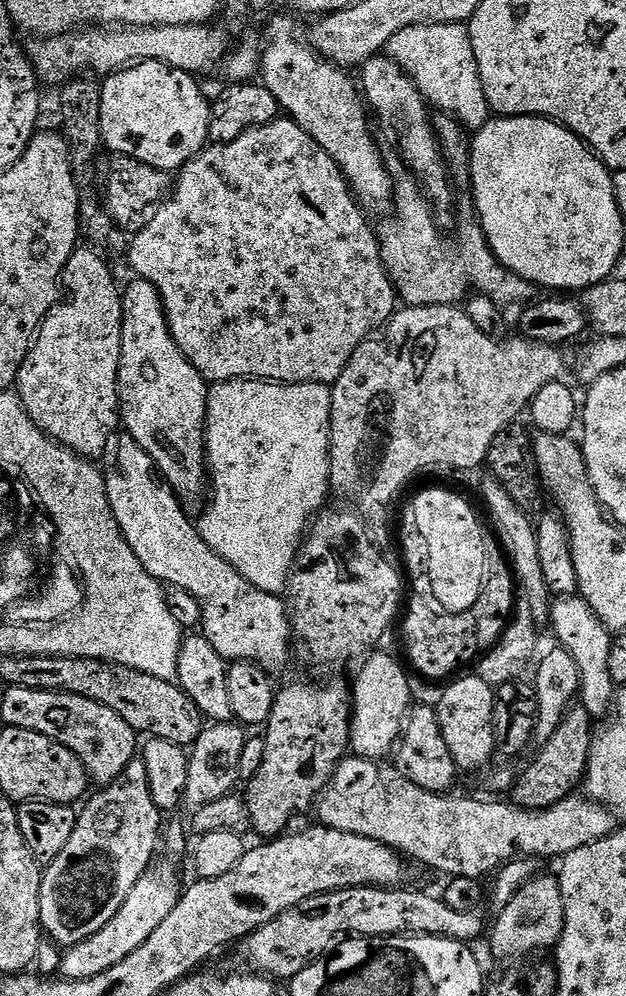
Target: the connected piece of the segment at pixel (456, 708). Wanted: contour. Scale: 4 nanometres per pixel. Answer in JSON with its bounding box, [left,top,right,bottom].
[436,674,498,772]

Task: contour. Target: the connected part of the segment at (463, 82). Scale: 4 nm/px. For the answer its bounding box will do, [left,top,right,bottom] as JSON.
[386,24,488,130]

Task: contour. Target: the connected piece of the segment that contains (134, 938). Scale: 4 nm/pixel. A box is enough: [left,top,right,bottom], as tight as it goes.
[59,868,182,980]

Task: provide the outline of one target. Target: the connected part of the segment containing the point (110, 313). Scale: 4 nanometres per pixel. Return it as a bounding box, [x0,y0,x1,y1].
[18,246,124,458]

